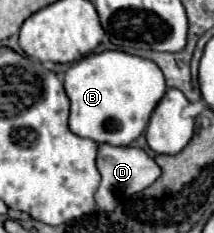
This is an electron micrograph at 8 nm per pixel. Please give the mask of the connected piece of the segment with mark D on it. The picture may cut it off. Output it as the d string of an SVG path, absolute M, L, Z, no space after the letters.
M99 145L99 153L97 153L95 163L97 163L99 175L101 175L101 183L95 193L95 201L103 211L113 211L113 207L119 203L119 199L123 195L133 195L137 191L143 191L145 187L153 185L161 175L161 167L139 147Z

